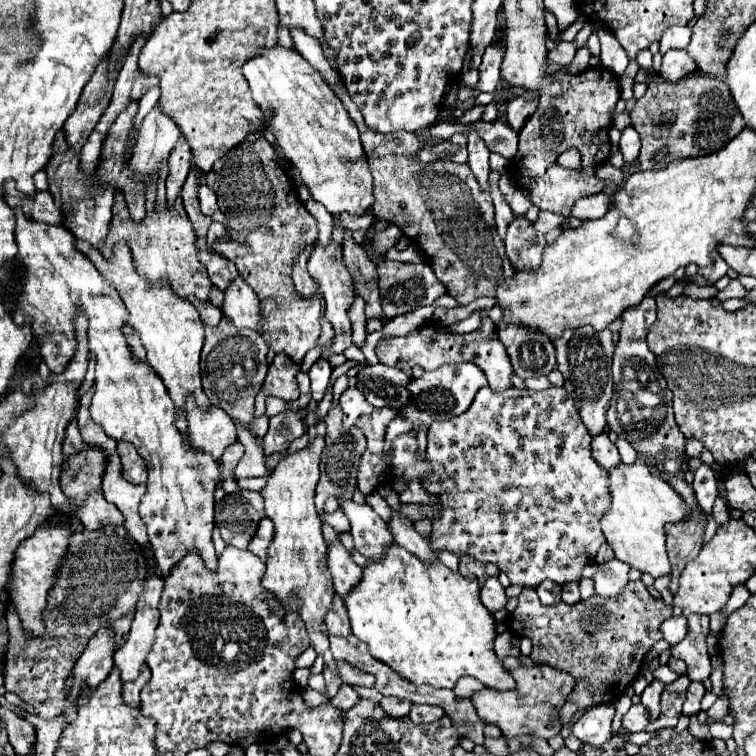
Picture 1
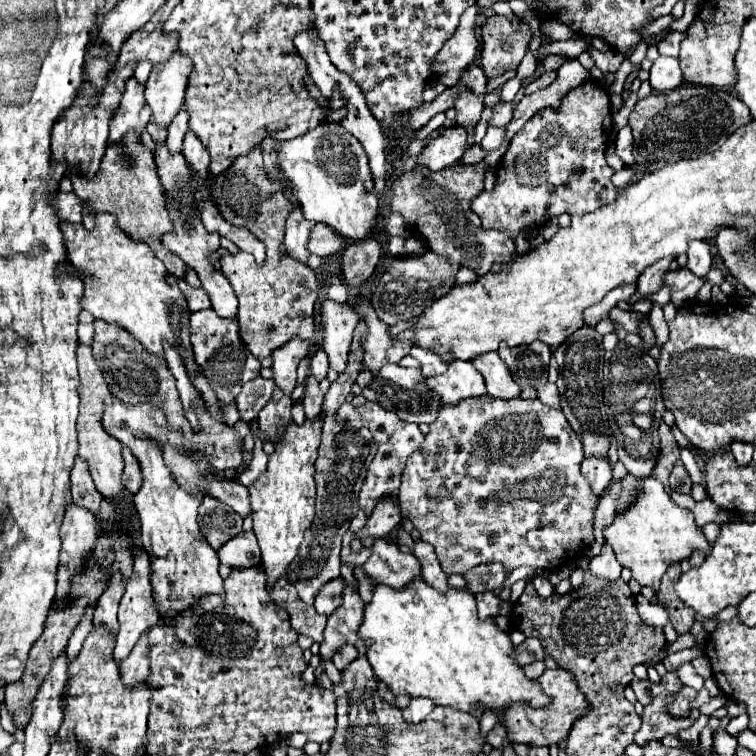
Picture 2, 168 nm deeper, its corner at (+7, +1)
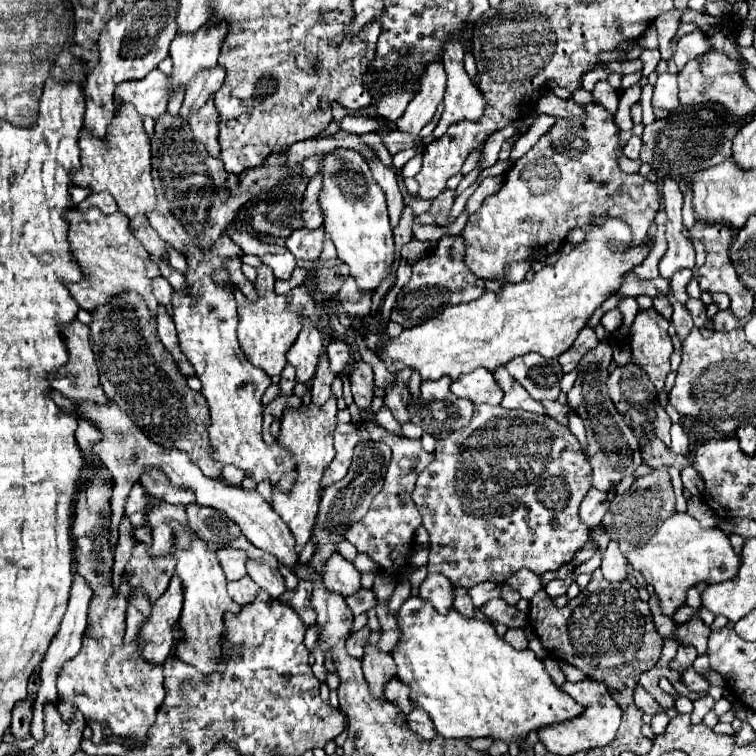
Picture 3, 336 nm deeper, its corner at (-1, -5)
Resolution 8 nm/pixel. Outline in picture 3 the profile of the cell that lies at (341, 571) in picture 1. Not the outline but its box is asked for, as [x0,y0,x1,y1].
[362,646,396,700]

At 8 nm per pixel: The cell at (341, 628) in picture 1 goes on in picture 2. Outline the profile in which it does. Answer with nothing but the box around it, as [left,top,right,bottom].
[314,578,340,616]

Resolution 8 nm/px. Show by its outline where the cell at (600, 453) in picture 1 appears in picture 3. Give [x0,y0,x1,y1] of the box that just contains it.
[580,488,608,528]

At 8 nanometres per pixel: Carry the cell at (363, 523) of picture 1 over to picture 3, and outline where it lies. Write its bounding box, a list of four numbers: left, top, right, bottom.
[420,574,454,614]

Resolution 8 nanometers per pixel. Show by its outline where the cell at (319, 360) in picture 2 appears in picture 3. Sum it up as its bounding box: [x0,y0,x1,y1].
[328,340,352,374]

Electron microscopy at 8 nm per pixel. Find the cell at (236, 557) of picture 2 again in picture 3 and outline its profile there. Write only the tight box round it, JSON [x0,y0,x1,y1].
[216,548,246,580]

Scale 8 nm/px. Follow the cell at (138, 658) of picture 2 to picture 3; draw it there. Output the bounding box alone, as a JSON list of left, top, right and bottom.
[140,574,184,664]

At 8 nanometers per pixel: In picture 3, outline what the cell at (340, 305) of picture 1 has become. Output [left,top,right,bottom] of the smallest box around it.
[352,362,374,410]

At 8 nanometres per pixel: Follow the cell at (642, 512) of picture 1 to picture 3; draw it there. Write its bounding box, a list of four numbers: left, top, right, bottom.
[628,514,740,616]

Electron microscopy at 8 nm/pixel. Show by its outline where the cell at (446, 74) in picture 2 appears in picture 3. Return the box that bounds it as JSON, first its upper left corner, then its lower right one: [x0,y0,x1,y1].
[396,62,446,138]

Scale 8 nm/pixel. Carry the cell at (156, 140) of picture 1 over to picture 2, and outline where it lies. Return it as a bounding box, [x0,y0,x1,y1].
[146,52,192,128]

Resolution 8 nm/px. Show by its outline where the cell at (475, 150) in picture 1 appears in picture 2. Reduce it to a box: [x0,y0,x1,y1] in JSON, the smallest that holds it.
[454,92,484,132]

